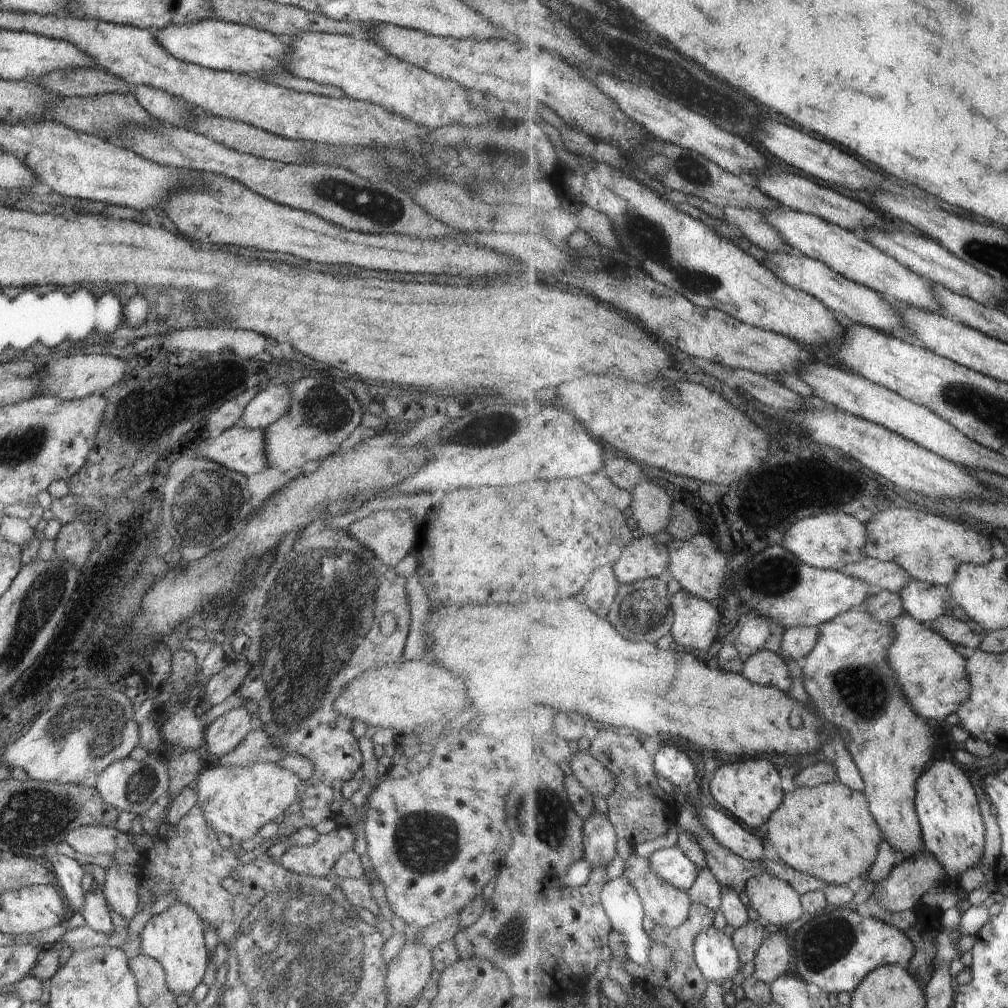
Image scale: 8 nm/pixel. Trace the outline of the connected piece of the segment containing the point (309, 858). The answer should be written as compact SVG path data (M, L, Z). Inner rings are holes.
M338 825L329 833L320 834L318 840L309 846L290 846L280 858L282 868L310 877L333 877L332 868L338 856L353 850L356 835L345 825Z

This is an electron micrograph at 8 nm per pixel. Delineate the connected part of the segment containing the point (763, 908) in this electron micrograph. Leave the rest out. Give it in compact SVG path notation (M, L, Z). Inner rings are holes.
M767 872L754 876L745 889L751 906L759 912L765 923L782 927L796 922L806 912L803 895L776 875Z

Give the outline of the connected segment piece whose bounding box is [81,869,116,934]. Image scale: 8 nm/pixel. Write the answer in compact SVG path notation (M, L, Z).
M84 870L83 874L90 875L93 882L90 890L84 892L84 906L82 906L81 914L92 930L112 934L116 927L110 918L110 908L103 893L103 886L98 885L97 875L91 870Z

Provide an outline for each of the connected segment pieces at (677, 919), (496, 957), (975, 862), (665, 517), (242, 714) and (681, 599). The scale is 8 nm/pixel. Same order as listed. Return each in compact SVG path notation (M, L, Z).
M633 853L626 862L623 874L632 880L632 884L636 886L636 890L640 894L640 898L644 900L646 930L648 930L648 934L652 938L657 927L666 926L668 929L678 929L679 926L682 926L691 917L693 902L686 886L676 888L674 884L670 884L664 880L652 868L652 858L638 856Z
M598 811L585 822L585 832L585 860L594 866L594 872L585 885L554 888L554 881L536 882L536 878L532 878L532 882L522 884L522 874L518 870L504 868L498 874L494 892L490 900L487 900L482 915L471 926L462 928L454 937L460 957L484 957L508 974L512 982L512 996L541 997L538 990L536 994L524 990L524 974L520 974L522 970L530 972L530 976L536 976L538 972L538 980L544 982L542 978L546 978L548 974L544 964L556 966L552 970L556 974L560 974L560 966L564 964L566 974L562 978L564 984L560 984L560 988L570 988L572 978L587 980L600 964L614 960L610 948L610 934L614 926L603 904L603 890L612 880L608 874L608 866L616 858L616 846L620 836L609 816L601 815Z
M944 760L931 766L920 778L918 784L918 810L923 824L923 837L930 853L936 854L936 858L942 862L942 866L948 870L948 875L958 878L966 874L968 870L980 866L980 862L985 859L987 848L987 826L986 819L982 816L980 798L976 794L976 789L972 779L966 776L966 772L955 762Z
M654 482L640 484L635 494L635 518L638 527L641 528L645 535L655 535L664 532L670 526L670 516L672 516L672 496L656 486Z
M244 706L223 712L205 730L207 754L221 757L232 752L253 727L254 723Z
M686 590L673 596L675 610L673 638L680 646L694 650L710 650L720 640L720 610L707 600Z

